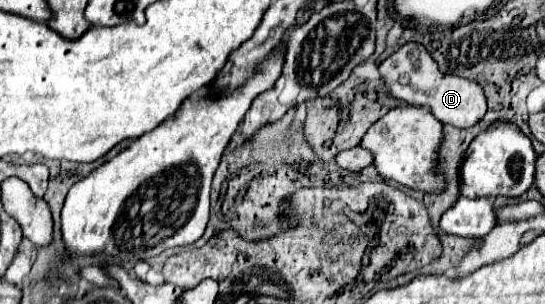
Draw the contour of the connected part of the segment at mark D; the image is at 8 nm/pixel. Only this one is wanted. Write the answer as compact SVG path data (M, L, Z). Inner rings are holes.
M411 42L401 46L395 54L391 54L379 64L379 72L395 98L411 106L429 106L433 116L441 124L469 128L477 124L487 112L487 98L483 94L483 88L475 80L441 74L437 62L431 58L431 54L425 50L423 44Z

